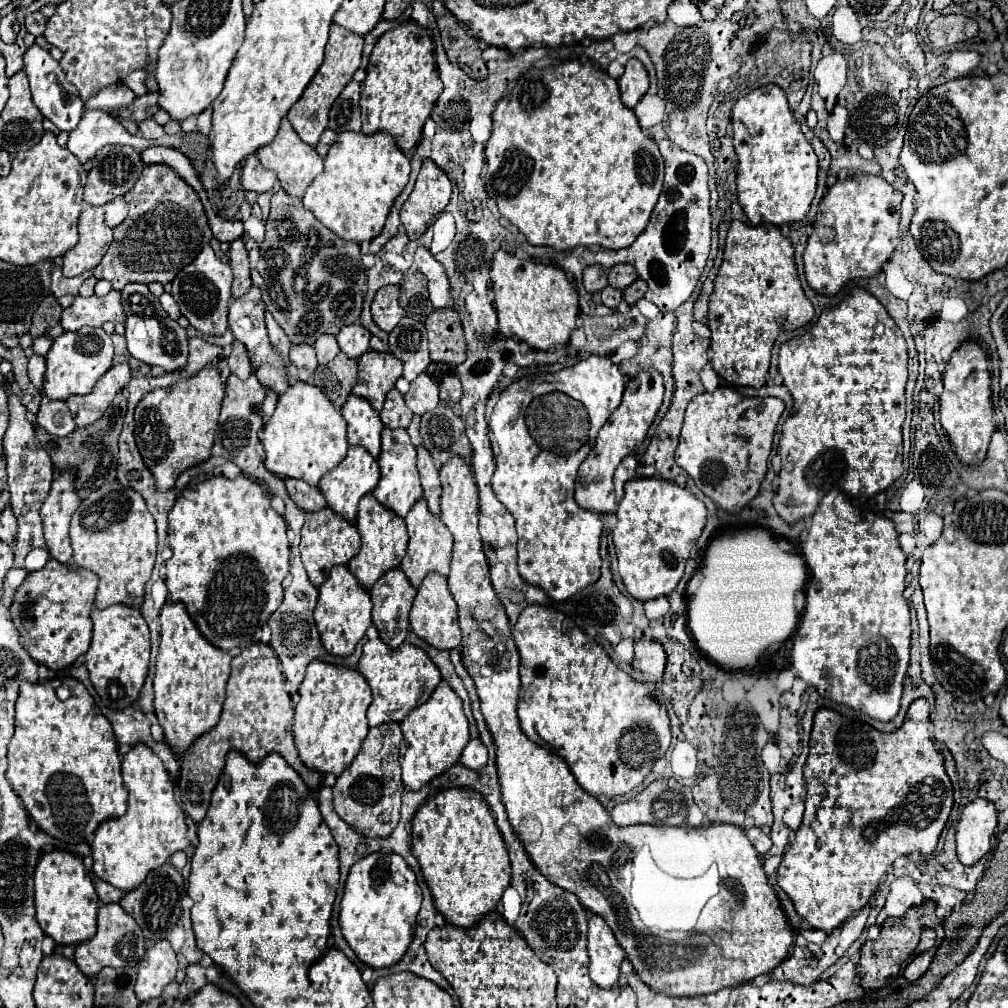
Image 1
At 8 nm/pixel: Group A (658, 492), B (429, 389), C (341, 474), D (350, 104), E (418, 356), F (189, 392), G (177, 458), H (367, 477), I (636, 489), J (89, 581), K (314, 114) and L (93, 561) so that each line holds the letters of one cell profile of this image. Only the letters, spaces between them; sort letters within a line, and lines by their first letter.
A I
B
C H
D
E
F G
J
K
L

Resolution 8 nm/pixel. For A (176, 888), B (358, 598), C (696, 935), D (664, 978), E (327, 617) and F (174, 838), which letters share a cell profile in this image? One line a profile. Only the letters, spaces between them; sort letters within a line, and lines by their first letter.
A
B E
C D
F

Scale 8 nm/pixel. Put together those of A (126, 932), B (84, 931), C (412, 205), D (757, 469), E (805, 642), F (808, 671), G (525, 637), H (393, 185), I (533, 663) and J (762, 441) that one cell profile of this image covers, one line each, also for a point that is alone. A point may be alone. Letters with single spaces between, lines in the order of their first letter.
A
B
C
D J
E F
G I
H

